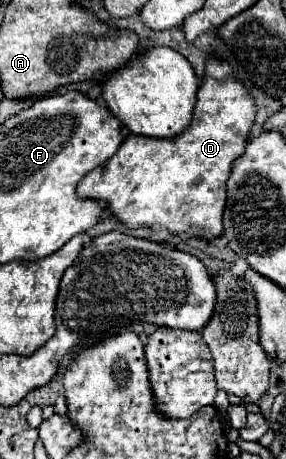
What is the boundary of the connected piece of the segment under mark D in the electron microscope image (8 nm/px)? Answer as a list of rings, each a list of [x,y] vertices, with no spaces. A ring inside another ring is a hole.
[[[210,58],[198,90],[194,120],[188,126],[190,130],[170,140],[130,134],[106,164],[80,180],[76,194],[80,198],[104,200],[108,212],[128,228],[160,224],[172,234],[214,240],[222,236],[230,164],[244,152],[254,116],[254,100],[232,76],[230,66]]]

